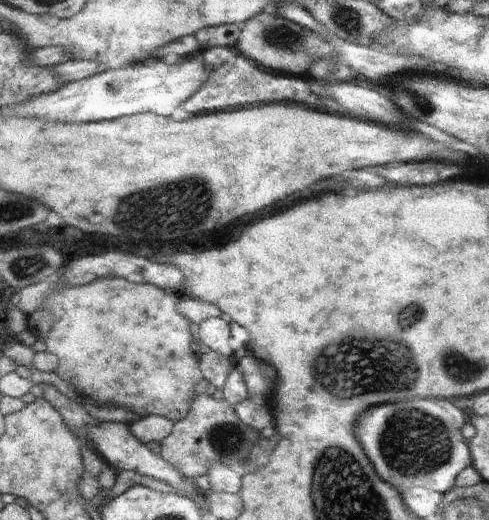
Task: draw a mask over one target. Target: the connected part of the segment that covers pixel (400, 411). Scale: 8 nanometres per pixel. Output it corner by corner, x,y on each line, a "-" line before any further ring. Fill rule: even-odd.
414,398
404,400
396,404
382,404
366,412
358,422
358,438
366,452
366,456
376,466
376,472
384,482
392,484
394,488
410,488
410,486
422,486
435,490
441,495
447,493
455,486
458,474
471,464
469,442
462,438
460,428
468,422
469,414
458,410
450,400
434,400
434,398

